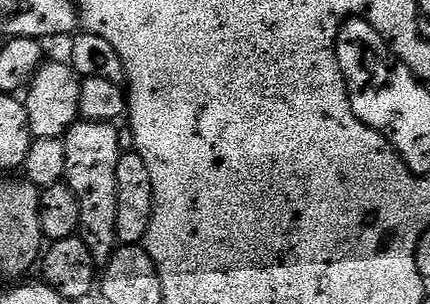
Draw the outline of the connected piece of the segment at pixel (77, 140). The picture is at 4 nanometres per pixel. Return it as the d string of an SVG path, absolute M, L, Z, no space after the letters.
M89 119L77 121L63 136L66 145L66 186L80 199L80 230L78 237L90 249L97 264L106 265L118 250L118 189L116 174L121 152L118 145L120 127L110 123L95 123Z

